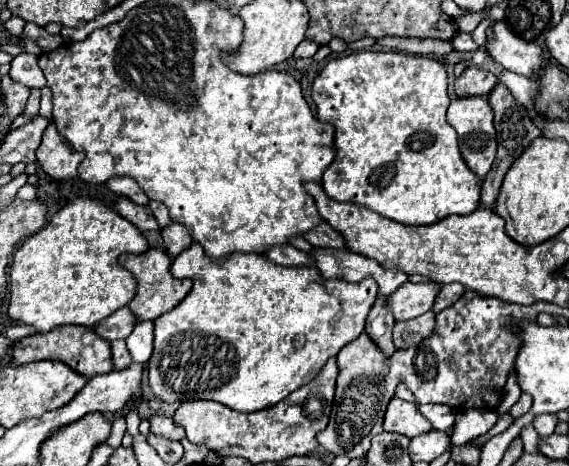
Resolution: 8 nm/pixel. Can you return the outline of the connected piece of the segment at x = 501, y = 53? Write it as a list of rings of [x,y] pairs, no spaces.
[[[503,21],[493,25],[493,41],[487,45],[491,57],[509,71],[515,71],[525,77],[537,77],[541,67],[545,65],[545,51],[537,43],[525,43],[517,35],[513,35]]]

